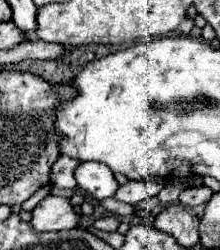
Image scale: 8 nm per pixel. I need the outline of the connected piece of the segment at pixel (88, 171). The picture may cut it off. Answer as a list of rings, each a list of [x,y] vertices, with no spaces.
[[[82,162],[78,168],[76,168],[76,182],[78,186],[94,196],[96,200],[102,200],[102,198],[110,198],[114,196],[116,188],[118,188],[118,182],[112,174],[112,170],[108,170],[108,166],[104,164],[96,164],[96,162]]]

